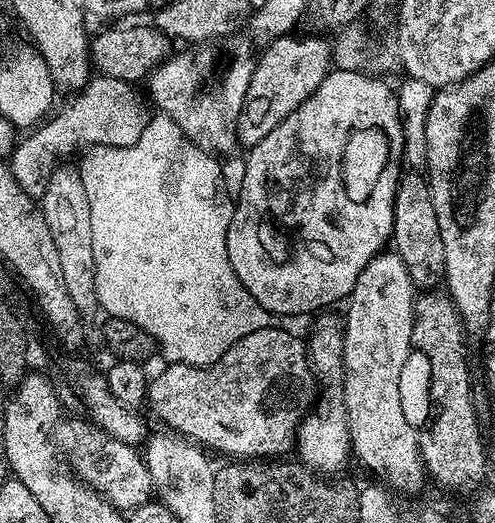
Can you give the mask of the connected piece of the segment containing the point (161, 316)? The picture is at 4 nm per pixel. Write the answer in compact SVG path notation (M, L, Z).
M151 121L144 129L143 136L140 137L134 145L128 145L126 148L95 146L90 148L81 156L80 170L84 189L92 197L88 201L88 209L92 209L92 257L96 257L96 297L98 298L98 307L106 310L105 313L112 319L123 319L132 321L132 325L140 325L140 329L145 335L150 336L151 340L162 350L162 355L166 358L167 364L183 363L193 367L207 367L212 365L232 345L236 345L248 333L256 333L260 329L271 326L272 316L252 293L236 277L232 269L232 261L228 261L228 225L232 221L234 212L234 203L226 196L226 187L222 184L222 167L215 156L201 151L193 143L187 141L181 129L176 124L169 121Z

